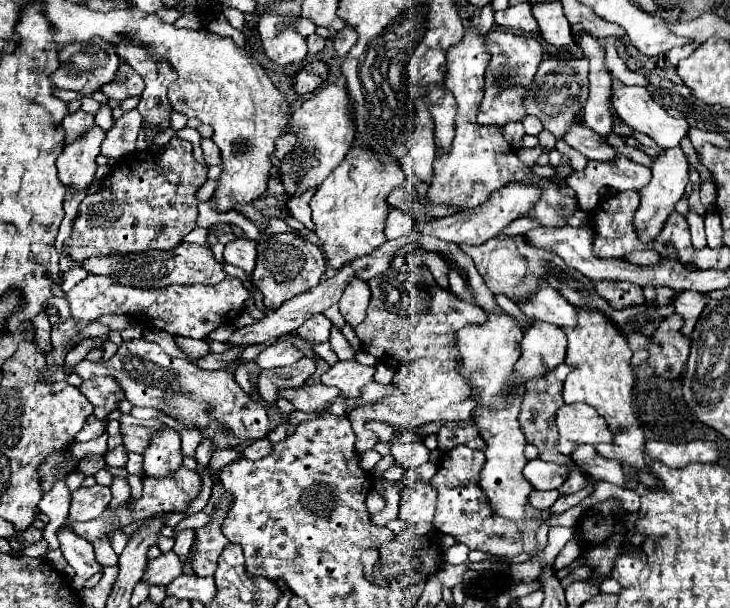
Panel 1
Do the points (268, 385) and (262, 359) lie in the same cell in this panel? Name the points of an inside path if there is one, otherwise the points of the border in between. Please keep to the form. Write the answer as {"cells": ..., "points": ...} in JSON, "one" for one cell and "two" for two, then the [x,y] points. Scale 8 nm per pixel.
{"cells":"two","points":[[262,370],[274,369],[277,367],[286,367],[292,365],[293,363],[296,363],[297,361],[299,361],[299,359],[302,359],[304,357]]}

